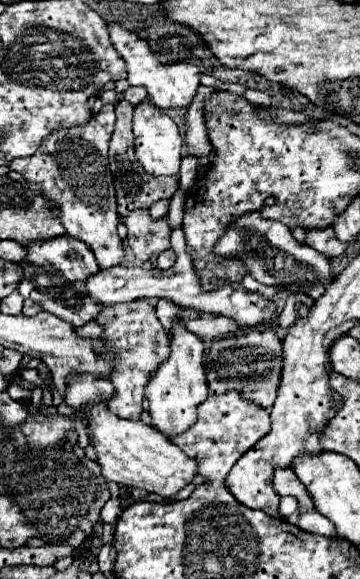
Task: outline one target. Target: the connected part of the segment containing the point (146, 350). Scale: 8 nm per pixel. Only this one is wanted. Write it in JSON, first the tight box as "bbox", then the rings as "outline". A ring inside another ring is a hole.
{"bbox":[97,299,169,419],"outline":[[[147,299],[121,303],[113,307],[105,307],[97,321],[105,327],[103,339],[115,347],[115,361],[113,361],[113,373],[109,381],[115,385],[115,397],[109,401],[109,409],[117,413],[121,419],[141,419],[141,403],[143,403],[143,389],[149,383],[151,375],[157,371],[157,367],[169,357],[169,339],[155,315],[155,307]]]}

